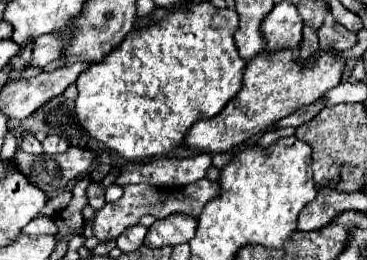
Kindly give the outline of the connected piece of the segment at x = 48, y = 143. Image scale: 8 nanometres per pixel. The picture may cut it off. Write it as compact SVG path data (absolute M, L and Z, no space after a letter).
M46 136L46 138L42 140L42 148L44 148L46 154L60 154L60 152L64 152L68 146L70 146L68 140L64 140L64 138L60 138L60 136Z

